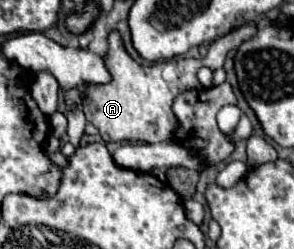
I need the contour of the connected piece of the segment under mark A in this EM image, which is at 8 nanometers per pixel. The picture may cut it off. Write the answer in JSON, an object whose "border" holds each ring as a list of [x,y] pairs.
{"border":[[[246,24],[242,28],[236,28],[228,32],[226,36],[214,40],[208,48],[208,54],[202,60],[194,58],[178,58],[176,64],[180,68],[180,76],[172,82],[162,78],[164,62],[156,62],[150,66],[138,64],[122,44],[122,36],[118,30],[112,30],[108,34],[108,52],[104,56],[104,64],[112,76],[108,84],[86,84],[84,88],[84,114],[86,120],[92,122],[104,142],[124,142],[124,140],[140,140],[140,142],[164,142],[170,140],[174,134],[174,114],[172,114],[172,102],[178,92],[184,92],[186,88],[202,88],[202,84],[196,78],[198,68],[208,66],[212,70],[222,68],[226,56],[230,50],[236,50],[242,42],[250,40],[256,34],[256,24]]]}

